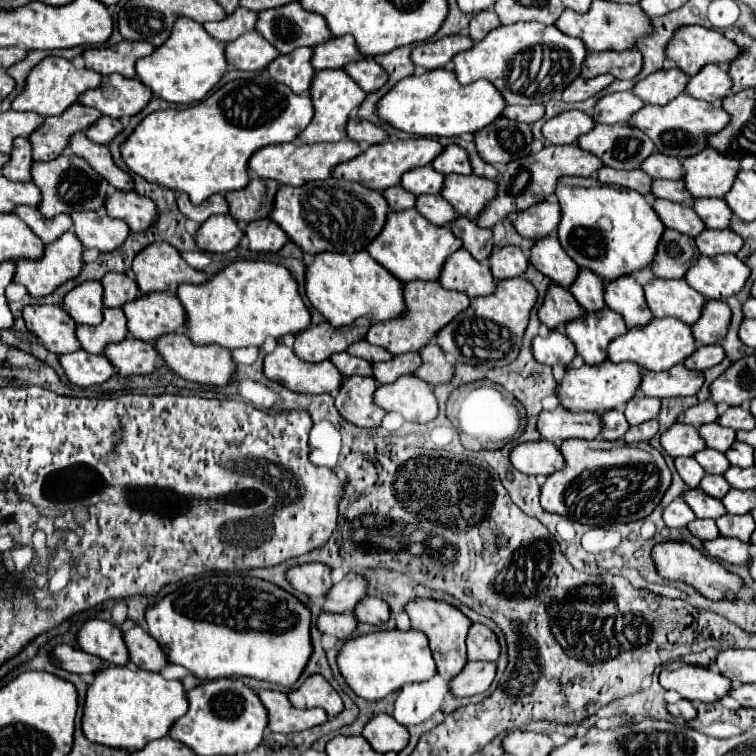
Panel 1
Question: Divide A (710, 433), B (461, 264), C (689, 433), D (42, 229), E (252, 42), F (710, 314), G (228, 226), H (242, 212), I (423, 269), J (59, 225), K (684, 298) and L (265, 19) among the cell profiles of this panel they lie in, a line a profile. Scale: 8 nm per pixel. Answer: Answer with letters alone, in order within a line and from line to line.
A
B
C
D J
E
F
G
H
I
K
L

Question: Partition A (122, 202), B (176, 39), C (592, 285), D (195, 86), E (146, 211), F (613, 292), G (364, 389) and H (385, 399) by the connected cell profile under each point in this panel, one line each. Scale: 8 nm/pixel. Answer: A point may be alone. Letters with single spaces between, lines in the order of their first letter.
A E
B D
C
F
G
H

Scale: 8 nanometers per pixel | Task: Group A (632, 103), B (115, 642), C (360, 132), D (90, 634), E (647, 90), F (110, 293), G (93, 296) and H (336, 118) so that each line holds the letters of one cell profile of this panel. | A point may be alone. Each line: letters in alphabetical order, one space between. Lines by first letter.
A
B D
C
E
F
G
H

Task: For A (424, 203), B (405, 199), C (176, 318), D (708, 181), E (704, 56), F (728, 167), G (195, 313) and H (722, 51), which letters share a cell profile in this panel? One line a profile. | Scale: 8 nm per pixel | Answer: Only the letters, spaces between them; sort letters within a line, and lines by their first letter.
A
B
C
D F
E H
G

